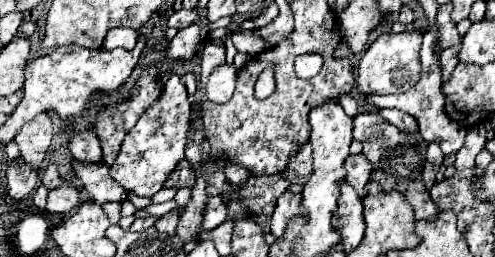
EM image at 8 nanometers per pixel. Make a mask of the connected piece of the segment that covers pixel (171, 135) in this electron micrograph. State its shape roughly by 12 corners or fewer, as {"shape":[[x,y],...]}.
{"shape":[[178,74],[126,134],[112,178],[166,178],[188,144]]}

